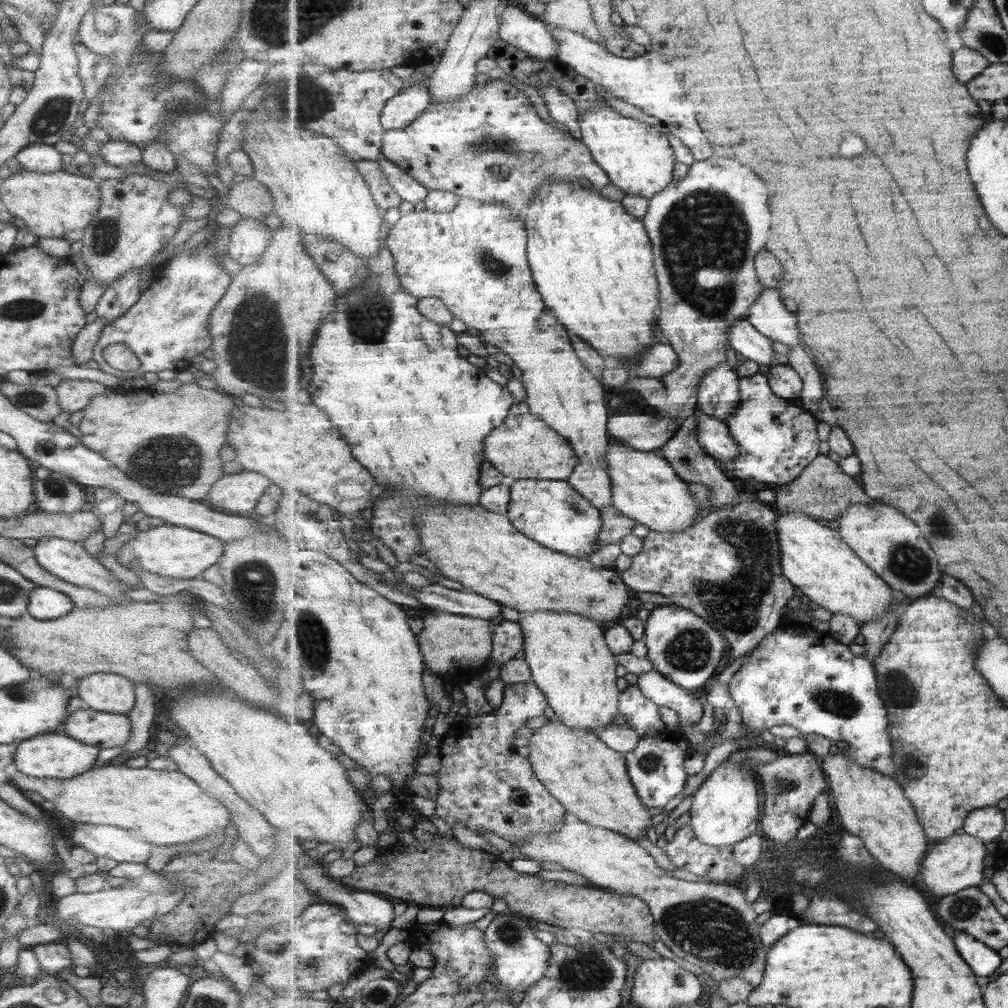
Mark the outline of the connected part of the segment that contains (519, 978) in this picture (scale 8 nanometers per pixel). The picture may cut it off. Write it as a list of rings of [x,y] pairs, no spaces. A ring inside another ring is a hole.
[[[510,911],[496,914],[484,930],[488,949],[494,954],[495,978],[503,985],[499,992],[505,994],[507,998],[509,994],[526,992],[548,974],[552,946],[539,940],[535,936],[536,930],[538,929],[533,918]]]

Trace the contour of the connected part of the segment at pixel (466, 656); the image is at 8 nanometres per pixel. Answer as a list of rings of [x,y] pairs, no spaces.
[[[433,612],[425,616],[425,634],[418,637],[421,650],[425,650],[427,668],[444,684],[461,686],[481,673],[493,654],[493,625],[488,620],[472,616]]]

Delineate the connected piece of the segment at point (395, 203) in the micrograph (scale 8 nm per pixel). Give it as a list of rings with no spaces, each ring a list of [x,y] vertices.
[[[361,160],[356,162],[359,172],[364,174],[368,181],[376,203],[383,212],[402,205],[402,196],[396,191],[386,172],[381,170],[377,161]]]

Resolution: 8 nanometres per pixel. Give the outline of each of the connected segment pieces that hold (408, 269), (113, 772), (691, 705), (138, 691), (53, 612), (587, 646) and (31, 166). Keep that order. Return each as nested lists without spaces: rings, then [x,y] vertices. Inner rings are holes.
[[[460,197],[459,204],[453,212],[431,212],[425,208],[423,211],[413,211],[411,214],[401,215],[401,218],[391,229],[389,238],[386,239],[386,245],[395,257],[397,264],[396,271],[401,279],[401,286],[409,294],[419,299],[428,297],[440,298],[449,307],[449,310],[453,312],[455,318],[461,320],[467,327],[475,328],[479,331],[480,337],[486,343],[491,343],[501,348],[505,354],[508,354],[512,358],[517,367],[521,368],[522,381],[528,390],[526,401],[530,406],[531,412],[539,414],[541,420],[544,420],[551,428],[556,429],[557,432],[560,432],[570,442],[575,449],[576,455],[579,457],[579,464],[575,467],[568,481],[577,489],[577,492],[580,492],[587,500],[590,500],[598,509],[613,505],[614,484],[609,472],[608,460],[604,457],[608,454],[610,447],[609,439],[611,438],[608,434],[608,418],[610,416],[607,402],[605,402],[605,388],[597,380],[597,377],[593,376],[583,365],[583,361],[576,353],[568,330],[557,320],[553,312],[547,310],[548,306],[537,288],[532,268],[528,261],[528,233],[525,220],[516,216],[514,211],[507,208],[502,202],[484,202],[477,201],[474,198]]]
[[[125,765],[93,766],[69,780],[37,780],[16,771],[8,776],[19,790],[29,790],[51,802],[63,818],[76,824],[109,825],[133,832],[153,846],[187,844],[221,832],[227,826],[228,810],[177,770],[130,768]]]
[[[652,670],[639,674],[637,684],[647,699],[659,707],[664,706],[675,711],[682,721],[682,726],[687,727],[692,722],[703,720],[703,701],[693,696],[693,691],[675,684],[660,672]]]
[[[134,684],[133,708],[124,716],[129,719],[129,734],[127,740],[121,746],[123,754],[135,754],[141,750],[149,738],[149,728],[155,706],[153,706],[153,688],[149,685]]]
[[[36,587],[29,592],[26,613],[34,620],[54,620],[73,609],[73,602],[57,590]]]
[[[533,611],[521,613],[517,621],[525,636],[525,660],[532,670],[532,680],[549,699],[555,718],[561,717],[563,724],[573,730],[585,730],[599,733],[614,722],[619,715],[619,700],[622,693],[617,688],[617,657],[607,645],[607,627],[597,624],[590,618],[573,613],[555,613],[554,611]]]
[[[29,145],[16,156],[23,171],[35,173],[53,173],[61,170],[61,154],[53,145]]]

